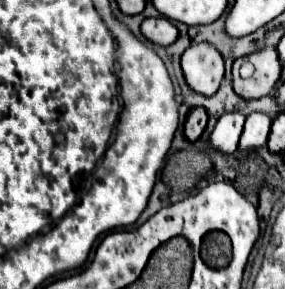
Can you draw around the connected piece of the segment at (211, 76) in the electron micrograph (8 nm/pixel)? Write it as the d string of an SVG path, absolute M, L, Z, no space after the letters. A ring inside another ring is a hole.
M208 43L192 45L182 55L182 73L188 87L200 95L214 95L224 77L224 59Z

